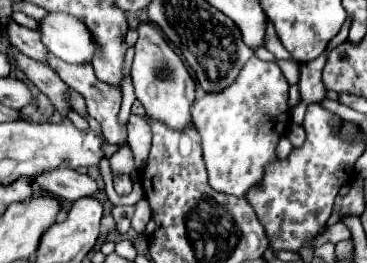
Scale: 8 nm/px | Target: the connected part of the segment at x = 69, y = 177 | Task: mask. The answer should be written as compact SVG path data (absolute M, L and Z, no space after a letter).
M66 163L36 175L34 183L38 183L50 195L54 195L58 199L68 199L68 201L96 195L96 191L98 191L98 185L92 177L80 175L78 171L74 171Z

